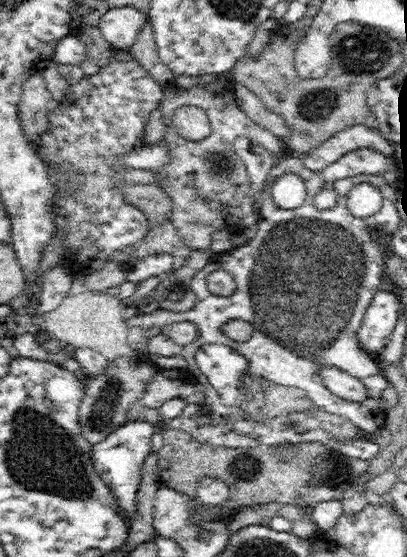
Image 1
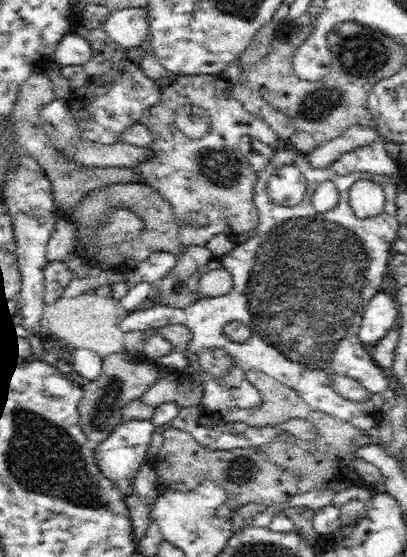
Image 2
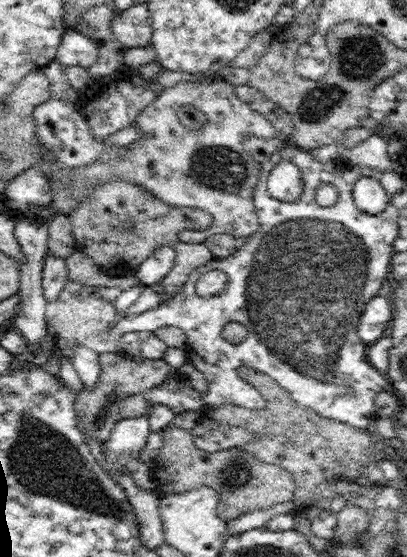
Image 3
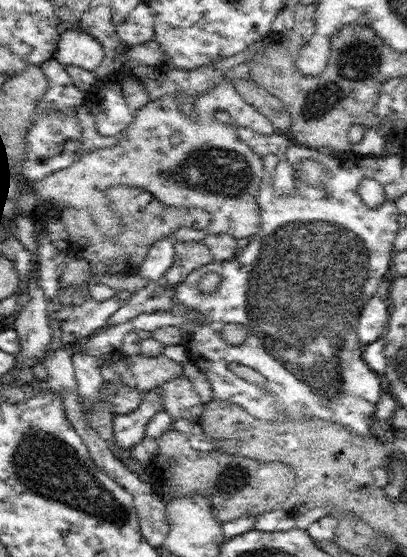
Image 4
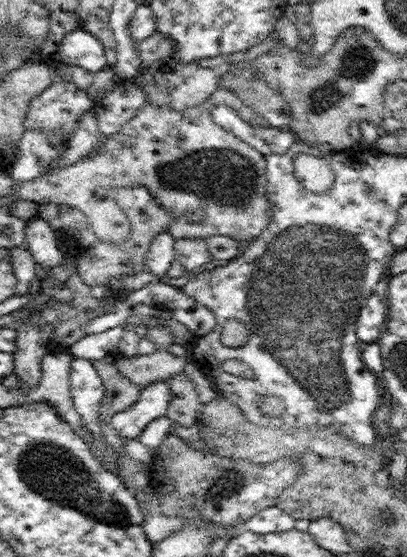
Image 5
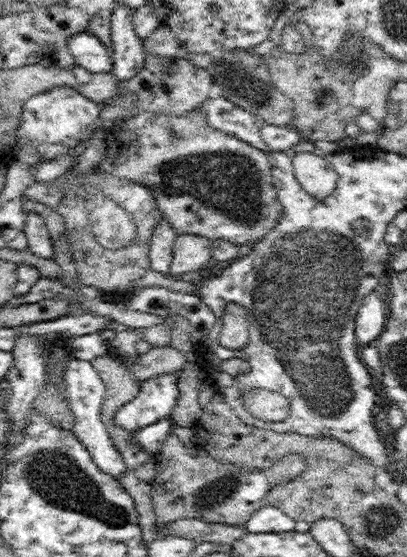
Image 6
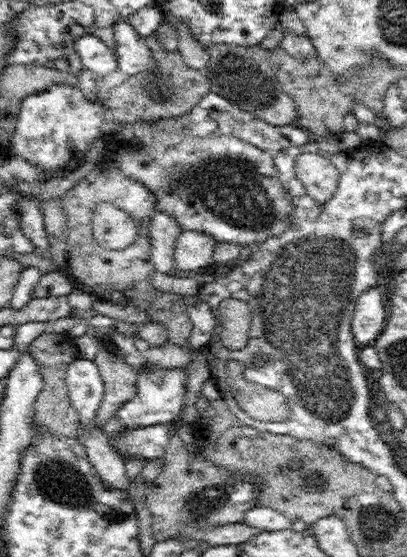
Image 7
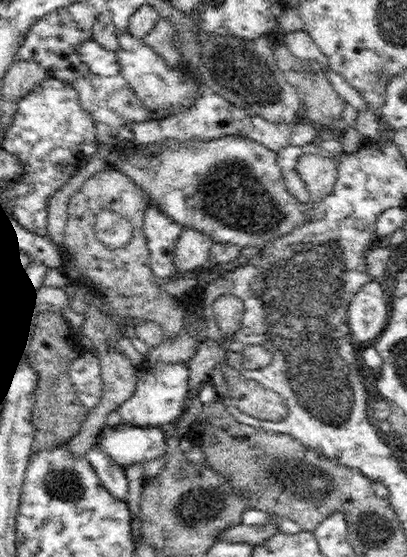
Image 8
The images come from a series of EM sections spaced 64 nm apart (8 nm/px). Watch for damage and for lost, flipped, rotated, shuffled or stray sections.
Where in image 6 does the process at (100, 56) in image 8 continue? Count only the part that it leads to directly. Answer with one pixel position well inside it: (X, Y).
(90, 54)

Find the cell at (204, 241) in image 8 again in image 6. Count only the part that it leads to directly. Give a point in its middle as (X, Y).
(191, 252)

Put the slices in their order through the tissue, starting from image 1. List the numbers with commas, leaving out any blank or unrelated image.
1, 2, 3, 4, 5, 6, 7, 8

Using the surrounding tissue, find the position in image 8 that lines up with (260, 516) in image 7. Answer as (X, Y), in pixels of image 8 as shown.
(264, 518)

